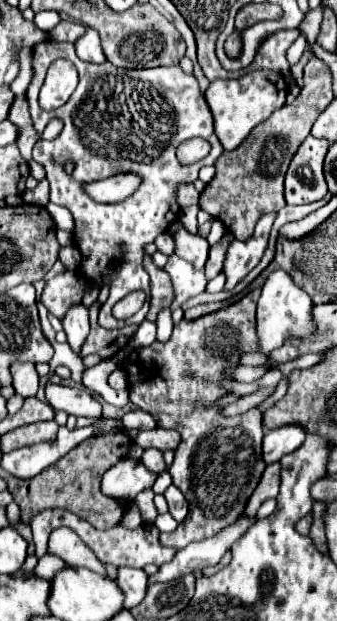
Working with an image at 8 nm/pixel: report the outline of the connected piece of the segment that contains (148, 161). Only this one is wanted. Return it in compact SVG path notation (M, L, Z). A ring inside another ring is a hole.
M42 41L34 49L34 77L28 85L26 97L30 103L34 129L38 133L44 131L44 123L48 123L52 117L58 117L64 123L63 130L56 139L38 139L32 155L34 161L38 161L46 169L46 179L50 181L50 201L66 207L74 217L74 243L84 259L80 261L77 271L93 286L99 289L108 286L110 289L106 303L100 307L98 323L106 329L128 325L128 319L118 321L112 317L112 307L128 293L144 291L146 301L140 313L134 317L138 323L142 323L149 311L151 296L148 273L142 267L144 247L152 243L158 235L162 235L168 225L178 219L174 187L178 187L180 183L194 183L198 179L200 167L214 165L214 161L224 151L222 143L214 135L212 113L198 89L196 77L186 75L178 65L154 69L118 69L108 61L104 61L102 65L84 63L76 57L72 43ZM60 57L76 65L80 83L74 95L60 109L44 111L38 105L38 91L42 87L46 69ZM192 137L204 137L212 145L212 151L198 163L180 165L176 159L176 147ZM66 159L72 159L76 163L72 175L64 173ZM118 173L136 173L144 179L138 191L126 201L114 205L96 203L82 189L84 183L100 181ZM114 261L118 262L117 267L111 269Z

